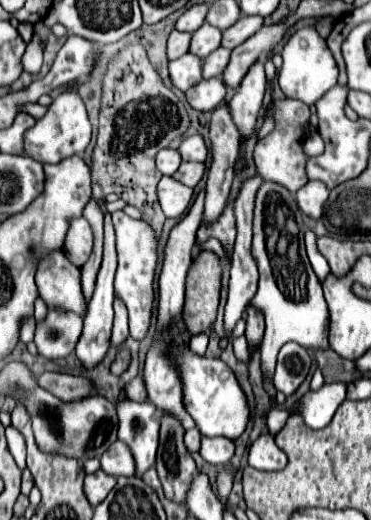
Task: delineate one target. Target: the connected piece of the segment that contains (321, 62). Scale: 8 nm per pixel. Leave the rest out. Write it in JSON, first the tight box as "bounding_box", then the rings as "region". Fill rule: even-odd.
{"bounding_box":[278,27,338,105],"region":[[[302,27],[302,29],[294,31],[282,49],[282,59],[284,59],[284,63],[278,71],[278,85],[286,97],[300,99],[306,105],[312,105],[330,87],[336,85],[336,79],[338,79],[336,61],[334,61],[330,49],[326,49],[326,41],[318,35],[318,31],[314,27]]]}

